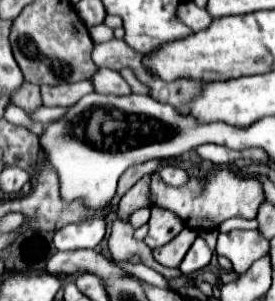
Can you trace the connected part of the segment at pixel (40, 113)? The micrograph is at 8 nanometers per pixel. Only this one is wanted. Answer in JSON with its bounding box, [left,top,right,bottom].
[30,106,66,124]

